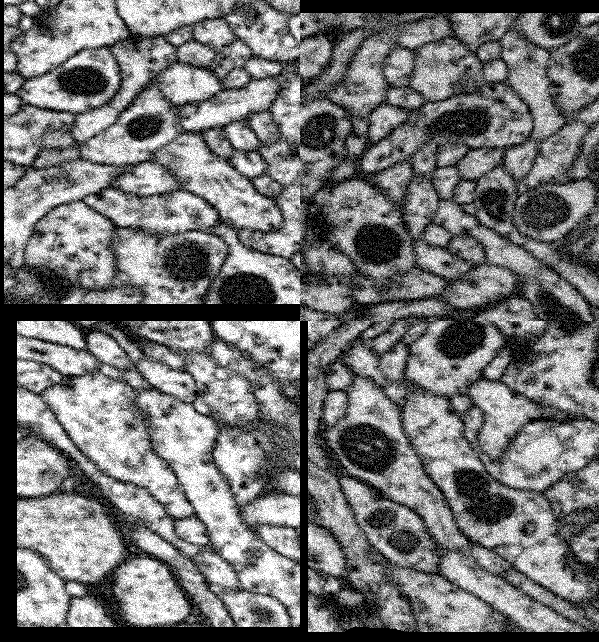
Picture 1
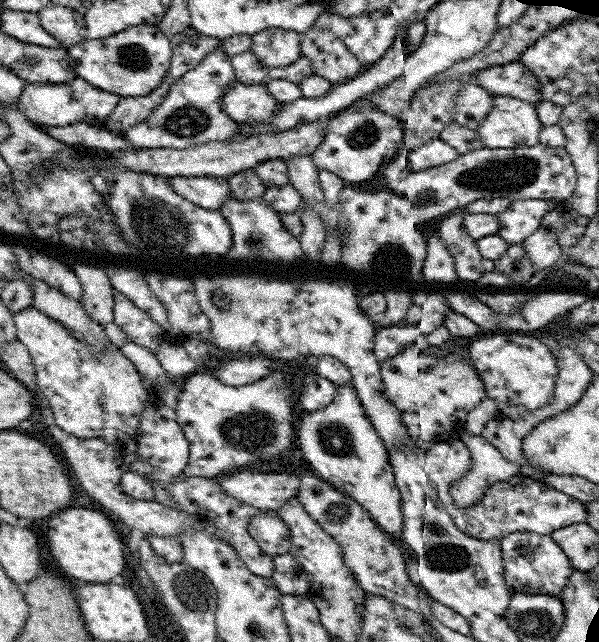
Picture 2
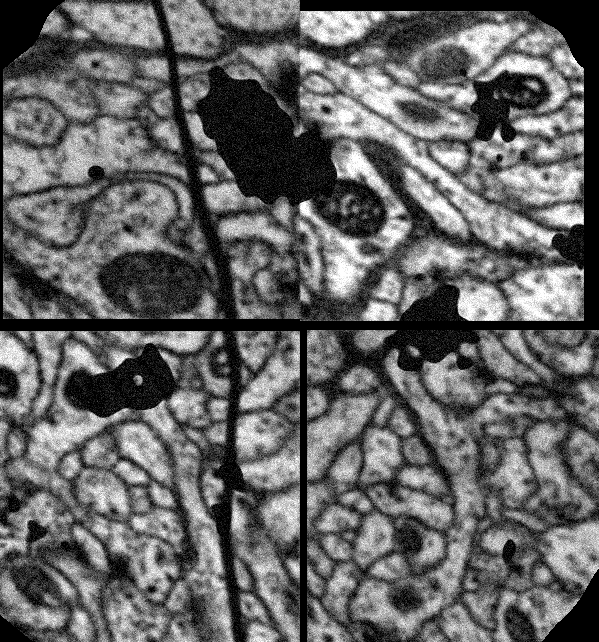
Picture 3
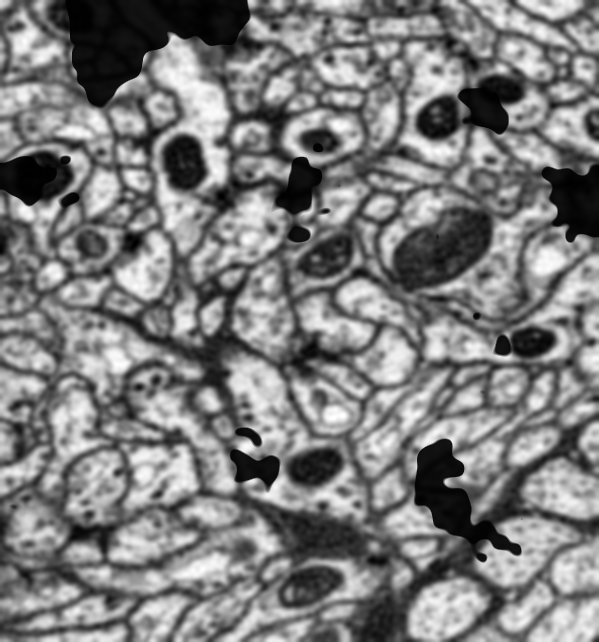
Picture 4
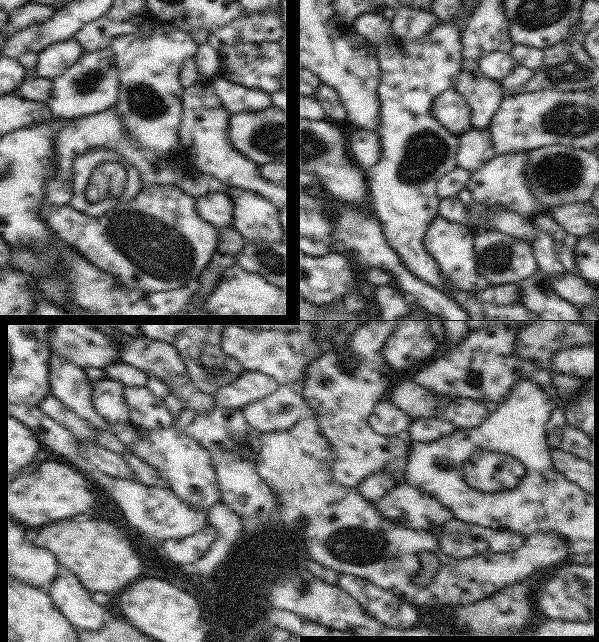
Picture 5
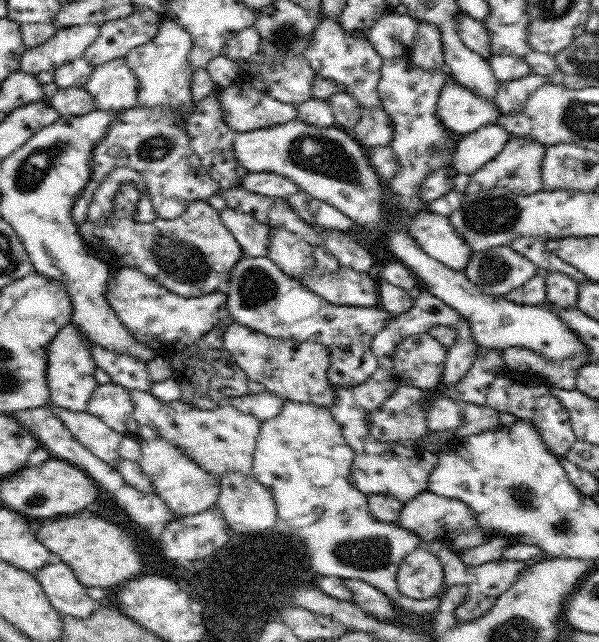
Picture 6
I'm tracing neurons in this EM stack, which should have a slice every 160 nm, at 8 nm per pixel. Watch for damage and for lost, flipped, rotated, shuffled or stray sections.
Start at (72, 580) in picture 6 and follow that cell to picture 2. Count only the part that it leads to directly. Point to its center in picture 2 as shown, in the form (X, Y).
(14, 550)

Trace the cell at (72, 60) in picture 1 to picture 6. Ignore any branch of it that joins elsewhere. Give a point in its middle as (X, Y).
(113, 86)

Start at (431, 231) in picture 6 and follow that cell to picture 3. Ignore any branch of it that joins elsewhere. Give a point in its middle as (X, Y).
(382, 457)

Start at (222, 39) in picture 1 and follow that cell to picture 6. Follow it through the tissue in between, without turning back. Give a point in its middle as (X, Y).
(290, 80)

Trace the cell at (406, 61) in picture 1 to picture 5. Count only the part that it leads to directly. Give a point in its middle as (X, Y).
(488, 31)

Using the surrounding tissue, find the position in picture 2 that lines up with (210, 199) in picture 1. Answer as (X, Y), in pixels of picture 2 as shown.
(224, 217)

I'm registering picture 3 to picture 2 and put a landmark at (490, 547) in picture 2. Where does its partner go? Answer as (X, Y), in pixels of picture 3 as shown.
(591, 334)

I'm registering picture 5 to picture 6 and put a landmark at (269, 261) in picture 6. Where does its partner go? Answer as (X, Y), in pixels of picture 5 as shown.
(255, 254)

